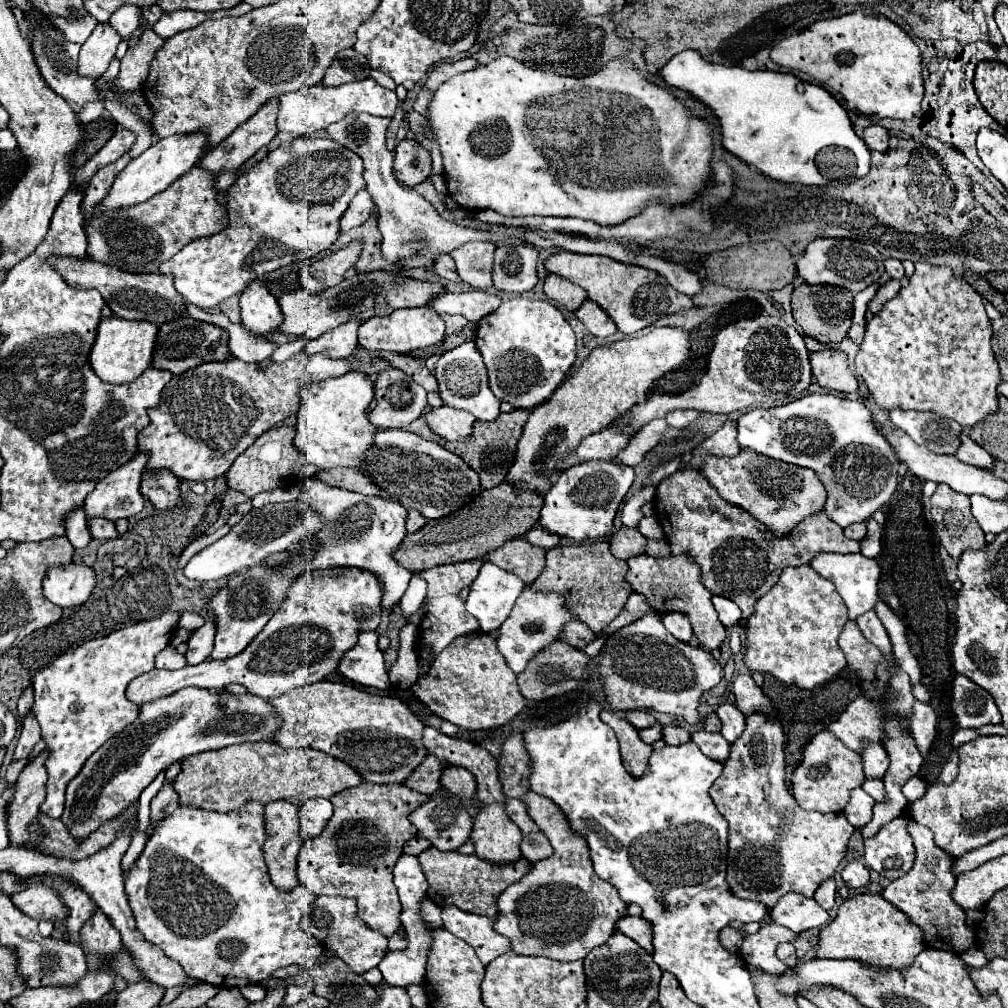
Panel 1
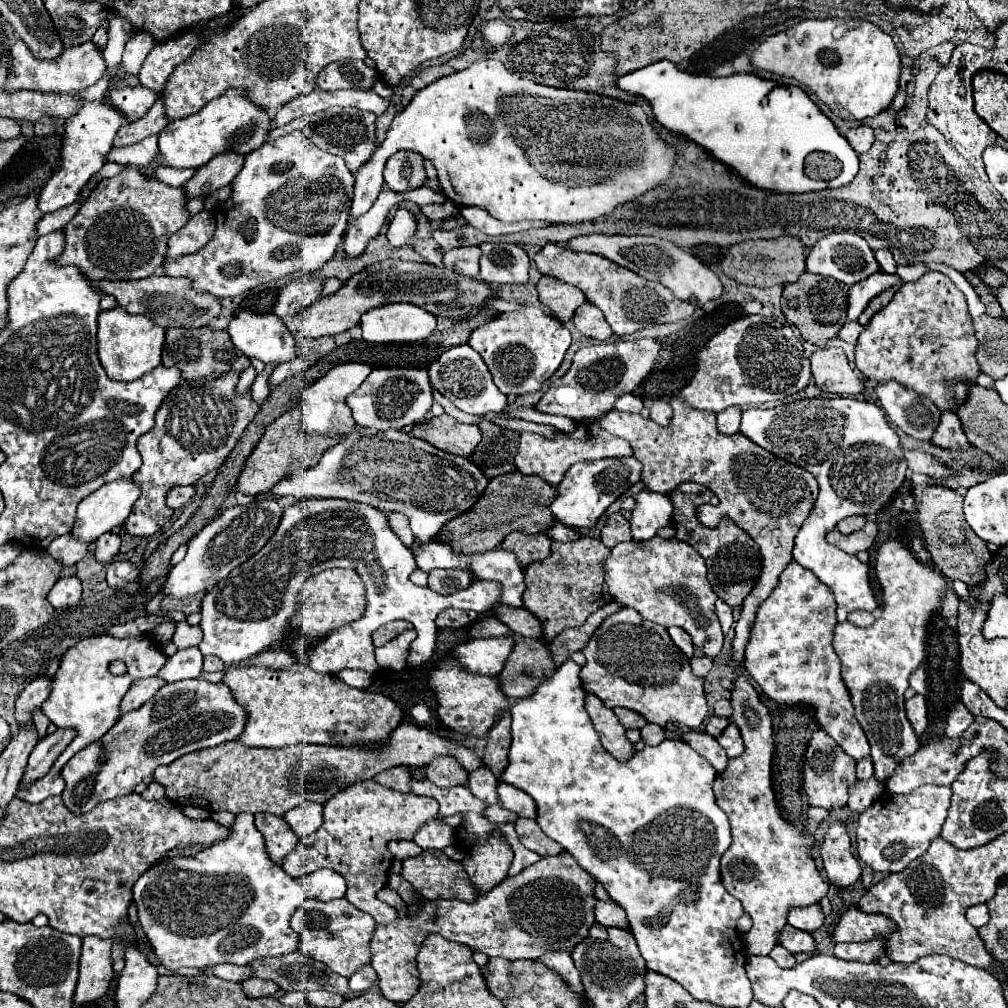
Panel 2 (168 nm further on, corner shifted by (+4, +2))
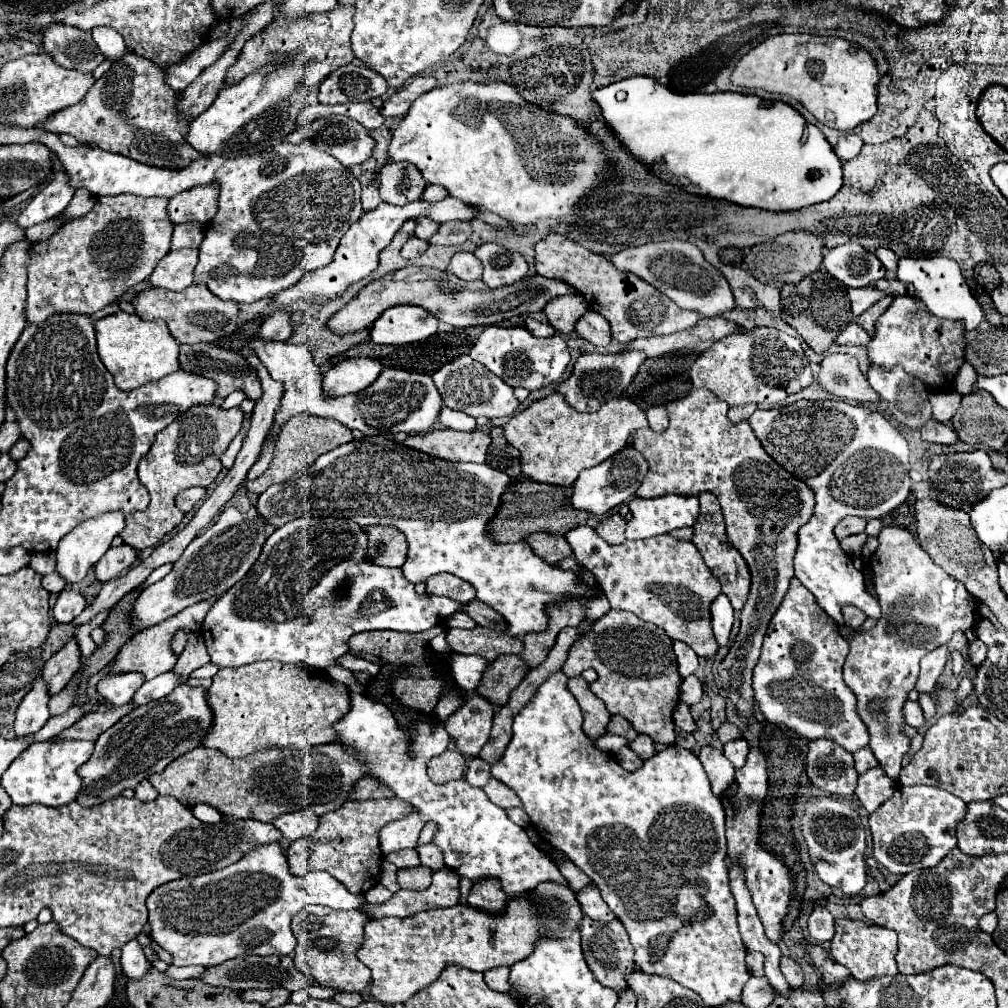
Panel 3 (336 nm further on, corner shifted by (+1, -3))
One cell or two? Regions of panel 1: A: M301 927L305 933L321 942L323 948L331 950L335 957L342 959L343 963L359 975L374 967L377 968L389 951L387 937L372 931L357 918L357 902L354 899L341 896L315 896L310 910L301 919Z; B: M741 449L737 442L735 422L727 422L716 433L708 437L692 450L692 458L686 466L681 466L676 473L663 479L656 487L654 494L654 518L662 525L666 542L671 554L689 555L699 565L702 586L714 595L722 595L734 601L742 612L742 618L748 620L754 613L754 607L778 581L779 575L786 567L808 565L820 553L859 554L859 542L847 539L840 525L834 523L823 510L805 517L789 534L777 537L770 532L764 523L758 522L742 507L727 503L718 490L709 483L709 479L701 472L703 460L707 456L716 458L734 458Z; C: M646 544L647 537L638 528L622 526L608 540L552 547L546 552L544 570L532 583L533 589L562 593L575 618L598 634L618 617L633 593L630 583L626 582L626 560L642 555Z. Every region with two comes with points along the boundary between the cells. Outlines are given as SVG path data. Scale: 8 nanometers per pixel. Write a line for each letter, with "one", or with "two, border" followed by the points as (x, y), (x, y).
A: one
B: one
C: two, border (608, 540), (610, 551), (618, 558), (625, 560)

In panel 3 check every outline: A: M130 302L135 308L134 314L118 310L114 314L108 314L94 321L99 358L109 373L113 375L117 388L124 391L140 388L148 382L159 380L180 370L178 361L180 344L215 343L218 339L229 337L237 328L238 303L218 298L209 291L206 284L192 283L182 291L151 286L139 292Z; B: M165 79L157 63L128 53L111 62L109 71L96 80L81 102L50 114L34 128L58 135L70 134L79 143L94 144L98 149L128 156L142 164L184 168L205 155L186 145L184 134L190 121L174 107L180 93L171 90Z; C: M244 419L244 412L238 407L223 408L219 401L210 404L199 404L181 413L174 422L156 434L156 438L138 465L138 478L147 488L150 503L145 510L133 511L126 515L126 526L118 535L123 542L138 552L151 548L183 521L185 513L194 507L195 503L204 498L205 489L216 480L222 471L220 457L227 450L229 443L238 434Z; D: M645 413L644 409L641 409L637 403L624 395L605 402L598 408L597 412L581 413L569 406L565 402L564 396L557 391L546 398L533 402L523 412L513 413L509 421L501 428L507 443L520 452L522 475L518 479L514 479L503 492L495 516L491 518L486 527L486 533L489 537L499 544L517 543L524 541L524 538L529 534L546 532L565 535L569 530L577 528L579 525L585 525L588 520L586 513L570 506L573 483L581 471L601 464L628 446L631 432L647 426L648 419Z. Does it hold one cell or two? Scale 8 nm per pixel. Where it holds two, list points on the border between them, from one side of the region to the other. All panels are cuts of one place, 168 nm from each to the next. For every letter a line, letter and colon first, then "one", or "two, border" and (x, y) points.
A: two, border (134, 313), (146, 320), (161, 319), (168, 328), (168, 332), (180, 343)
B: one
C: two, border (205, 487), (187, 487), (182, 489), (173, 498), (174, 504), (184, 513)
D: two, border (522, 475), (534, 481), (571, 487)

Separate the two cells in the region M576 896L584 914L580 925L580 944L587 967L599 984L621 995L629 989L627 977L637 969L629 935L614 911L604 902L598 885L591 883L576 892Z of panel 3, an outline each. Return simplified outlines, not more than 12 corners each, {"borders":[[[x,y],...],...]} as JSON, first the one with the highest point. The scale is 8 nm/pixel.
{"borders":[[[598,885],[576,892],[584,916],[607,924],[617,919]],[[584,916],[580,944],[595,980],[621,995],[636,972],[622,922]]]}

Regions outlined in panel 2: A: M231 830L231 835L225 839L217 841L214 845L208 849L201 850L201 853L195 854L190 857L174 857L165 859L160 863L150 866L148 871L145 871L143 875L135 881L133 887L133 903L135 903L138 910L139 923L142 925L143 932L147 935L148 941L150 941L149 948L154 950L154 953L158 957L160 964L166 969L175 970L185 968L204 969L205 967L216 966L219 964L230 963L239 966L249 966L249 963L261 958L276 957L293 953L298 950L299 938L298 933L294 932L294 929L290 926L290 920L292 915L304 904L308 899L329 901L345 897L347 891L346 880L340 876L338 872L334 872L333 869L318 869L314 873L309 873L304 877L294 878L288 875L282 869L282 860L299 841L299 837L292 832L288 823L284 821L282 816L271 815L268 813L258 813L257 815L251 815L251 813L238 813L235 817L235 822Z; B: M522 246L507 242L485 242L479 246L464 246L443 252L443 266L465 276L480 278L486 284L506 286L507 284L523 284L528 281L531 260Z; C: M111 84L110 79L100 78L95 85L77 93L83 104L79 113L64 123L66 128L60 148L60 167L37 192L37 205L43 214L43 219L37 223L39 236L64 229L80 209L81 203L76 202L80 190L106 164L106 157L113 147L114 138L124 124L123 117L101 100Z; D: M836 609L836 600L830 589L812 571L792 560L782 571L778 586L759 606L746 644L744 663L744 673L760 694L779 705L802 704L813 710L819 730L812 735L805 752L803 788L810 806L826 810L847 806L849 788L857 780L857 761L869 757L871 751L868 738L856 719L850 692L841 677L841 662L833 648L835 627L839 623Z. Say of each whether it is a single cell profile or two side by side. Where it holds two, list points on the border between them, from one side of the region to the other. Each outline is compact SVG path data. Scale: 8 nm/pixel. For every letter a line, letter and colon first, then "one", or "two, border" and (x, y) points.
A: two, border (254, 815), (255, 828), (264, 839), (267, 854), (280, 866)
B: two, border (479, 246), (481, 253), (478, 259), (478, 277)
C: two, border (75, 202), (59, 208), (43, 214)
D: two, border (819, 730), (823, 730), (856, 762)

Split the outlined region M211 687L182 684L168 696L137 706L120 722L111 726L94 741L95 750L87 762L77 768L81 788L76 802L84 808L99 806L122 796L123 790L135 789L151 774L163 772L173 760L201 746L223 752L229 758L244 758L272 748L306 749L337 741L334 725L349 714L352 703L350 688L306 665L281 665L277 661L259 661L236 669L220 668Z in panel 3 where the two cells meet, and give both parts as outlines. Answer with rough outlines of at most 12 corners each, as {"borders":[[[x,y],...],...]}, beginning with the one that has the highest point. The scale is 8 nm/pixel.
{"borders":[[[306,665],[220,668],[203,746],[337,741],[349,687]],[[182,684],[137,706],[76,770],[92,808],[203,746],[213,709]]]}

